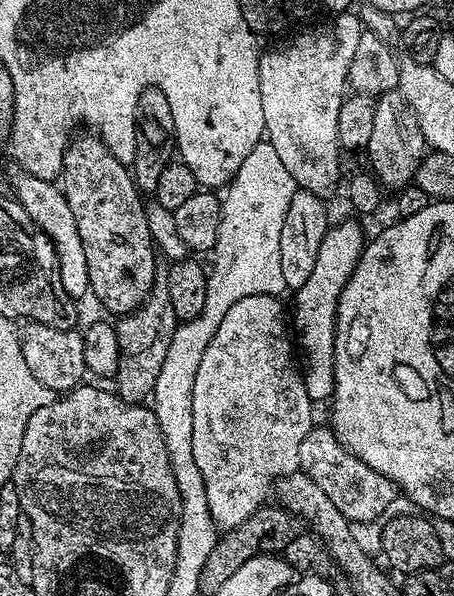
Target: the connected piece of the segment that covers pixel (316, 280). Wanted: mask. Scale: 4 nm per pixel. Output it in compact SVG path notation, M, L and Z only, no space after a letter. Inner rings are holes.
M347 219L344 223L328 226L325 237L321 241L321 249L317 253L317 262L313 264L313 270L309 272L309 277L305 280L305 285L294 288L295 295L295 325L293 321L293 331L297 337L297 347L299 350L300 371L305 381L306 393L313 403L319 403L325 399L330 400L335 392L335 326L337 325L337 305L357 261L361 257L365 246L363 239L363 227L353 220Z

